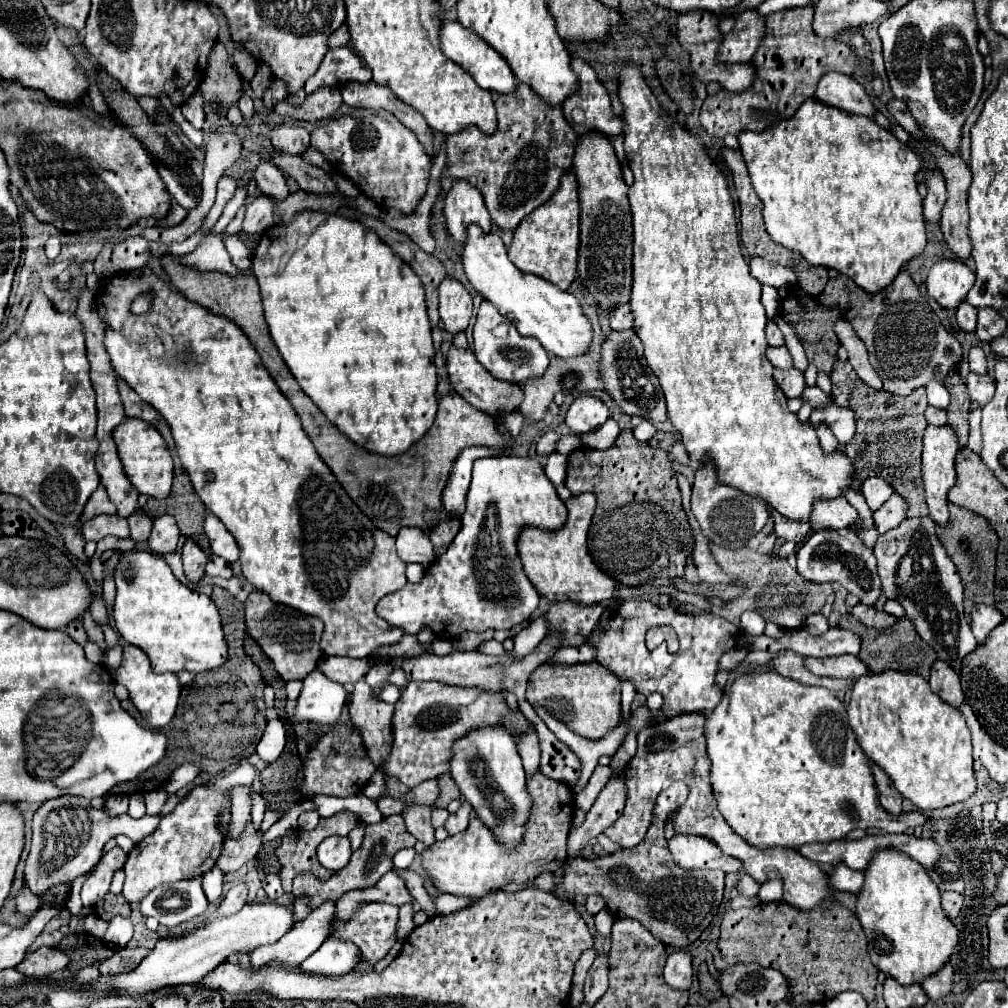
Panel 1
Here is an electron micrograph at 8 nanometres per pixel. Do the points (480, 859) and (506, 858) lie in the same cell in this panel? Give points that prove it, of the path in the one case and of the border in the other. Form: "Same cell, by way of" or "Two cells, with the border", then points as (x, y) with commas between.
Same cell, by way of (493, 858)

